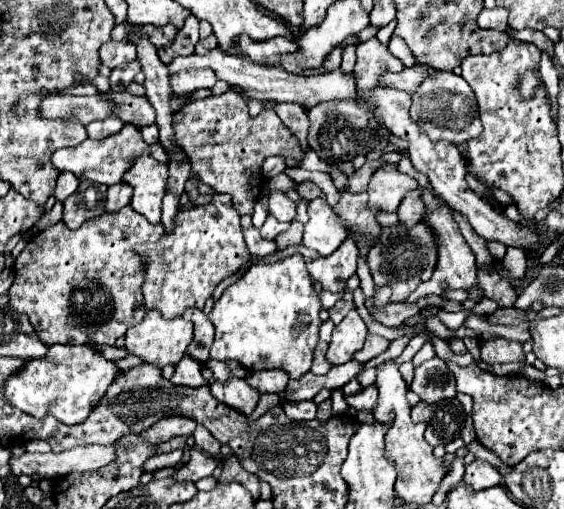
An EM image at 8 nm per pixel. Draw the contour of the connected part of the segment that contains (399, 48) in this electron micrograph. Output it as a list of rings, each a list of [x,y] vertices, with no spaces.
[[[391,35],[391,39],[389,39],[389,51],[391,51],[405,67],[409,67],[409,65],[415,63],[415,57],[411,55],[409,47],[407,47],[397,35]]]

